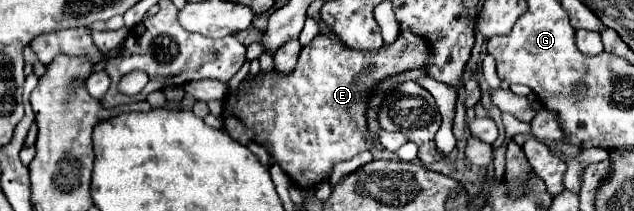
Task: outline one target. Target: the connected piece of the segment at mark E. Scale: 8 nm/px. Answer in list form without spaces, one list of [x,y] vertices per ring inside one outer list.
[[[411,29],[399,31],[395,43],[383,45],[377,51],[357,51],[339,43],[331,35],[319,33],[307,47],[301,49],[297,67],[291,73],[259,73],[253,81],[243,79],[239,89],[229,91],[221,115],[223,129],[239,143],[261,143],[281,165],[295,187],[315,189],[319,183],[329,179],[337,163],[351,159],[363,151],[375,151],[375,141],[369,139],[367,129],[367,107],[375,85],[393,75],[425,67],[431,55],[433,53],[429,39],[413,33]]]

